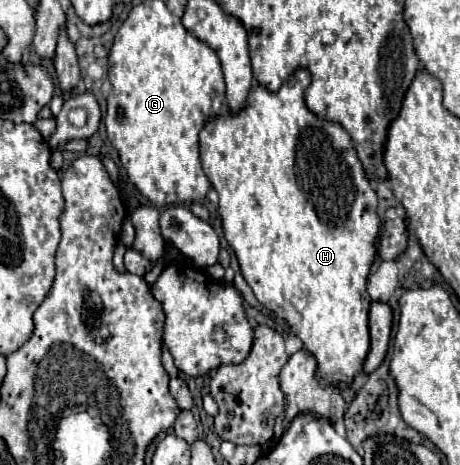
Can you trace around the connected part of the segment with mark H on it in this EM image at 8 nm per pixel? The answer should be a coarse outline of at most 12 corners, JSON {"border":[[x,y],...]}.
{"border":[[308,71],[200,131],[256,299],[352,385],[380,217]]}

